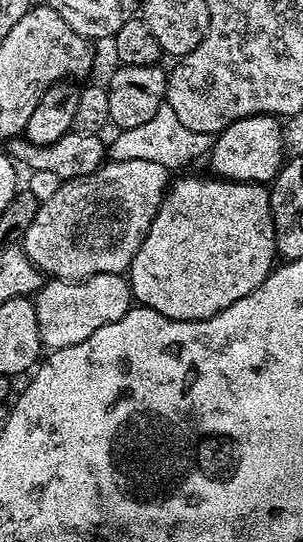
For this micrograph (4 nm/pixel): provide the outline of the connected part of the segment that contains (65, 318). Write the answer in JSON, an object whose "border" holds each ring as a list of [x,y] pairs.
{"border":[[[96,273],[81,279],[50,279],[33,298],[42,344],[47,350],[80,343],[100,327],[119,321],[132,308],[130,282],[120,273]]]}

